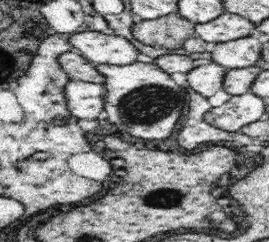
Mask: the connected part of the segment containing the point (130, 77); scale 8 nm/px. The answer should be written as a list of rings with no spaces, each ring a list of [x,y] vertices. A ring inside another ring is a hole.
[[[134,62],[125,66],[98,64],[94,67],[105,77],[103,122],[114,126],[119,134],[133,138],[163,140],[171,136],[181,116],[188,94],[179,87],[170,74],[163,72],[154,62]]]

